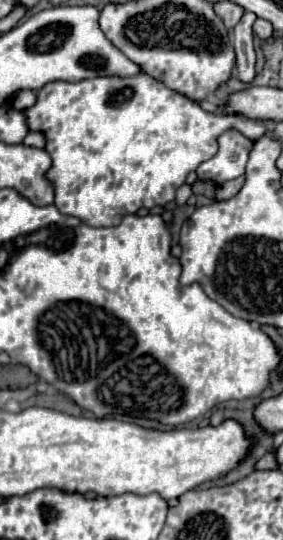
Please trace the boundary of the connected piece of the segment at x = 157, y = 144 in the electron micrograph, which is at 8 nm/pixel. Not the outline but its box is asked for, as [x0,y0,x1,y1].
[24,75,266,227]

